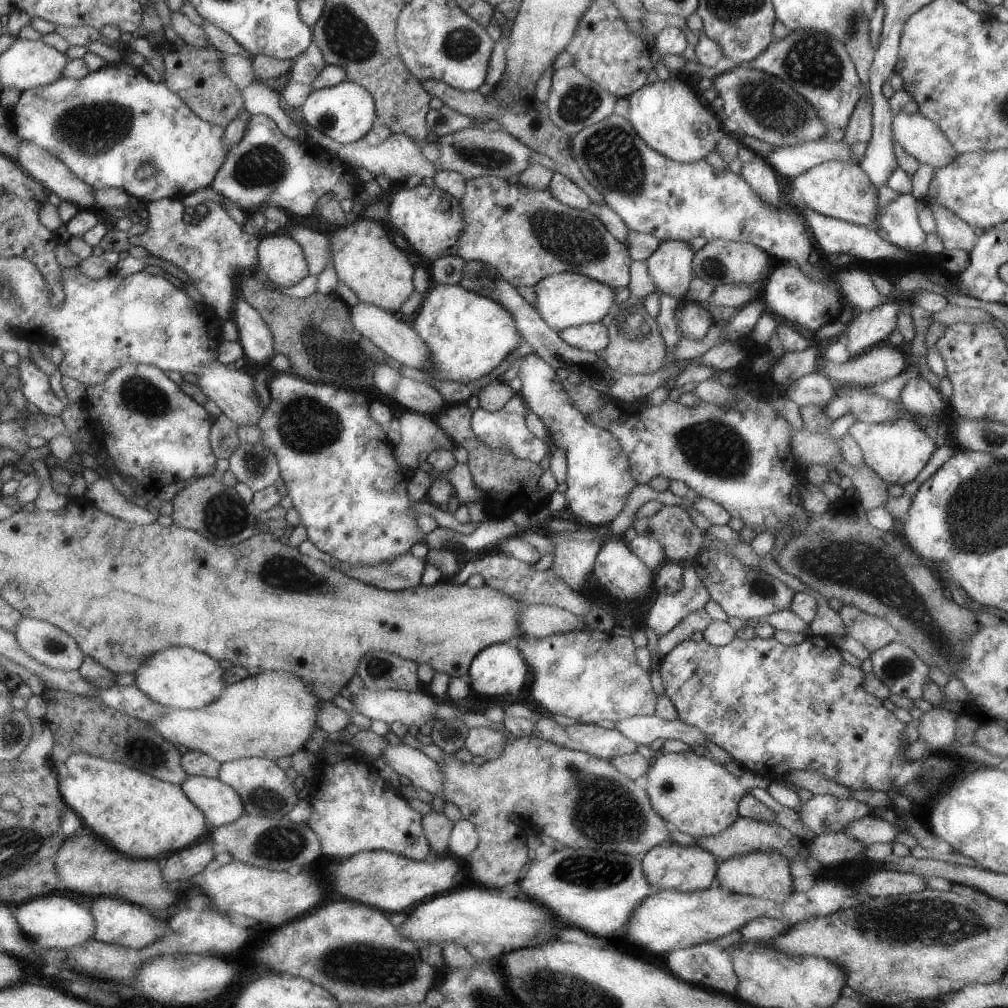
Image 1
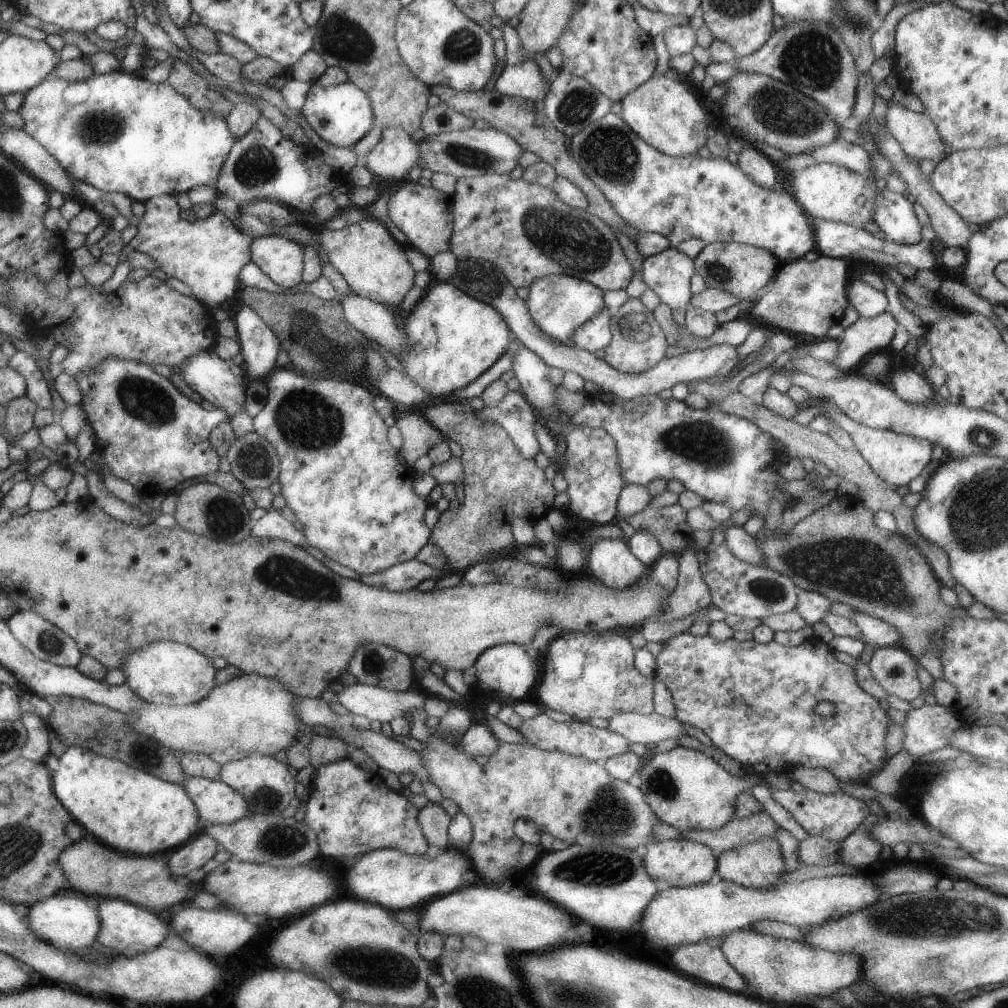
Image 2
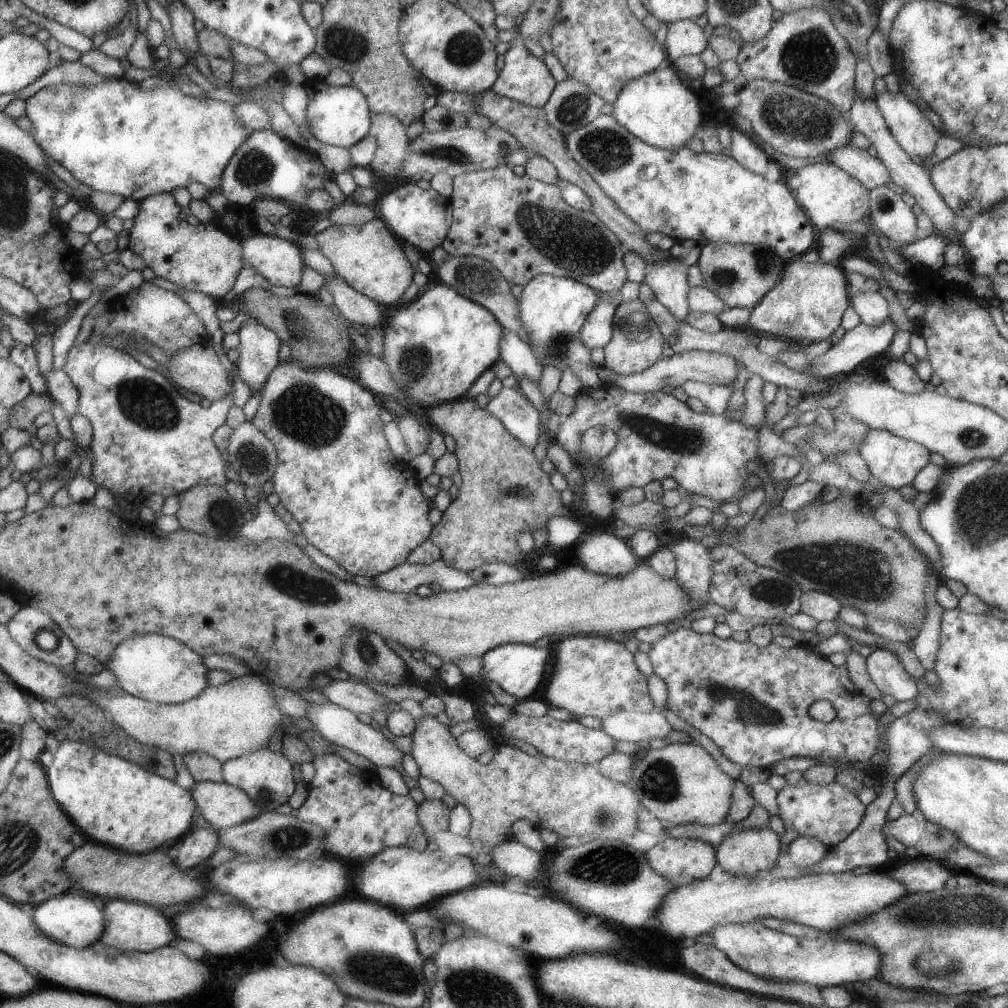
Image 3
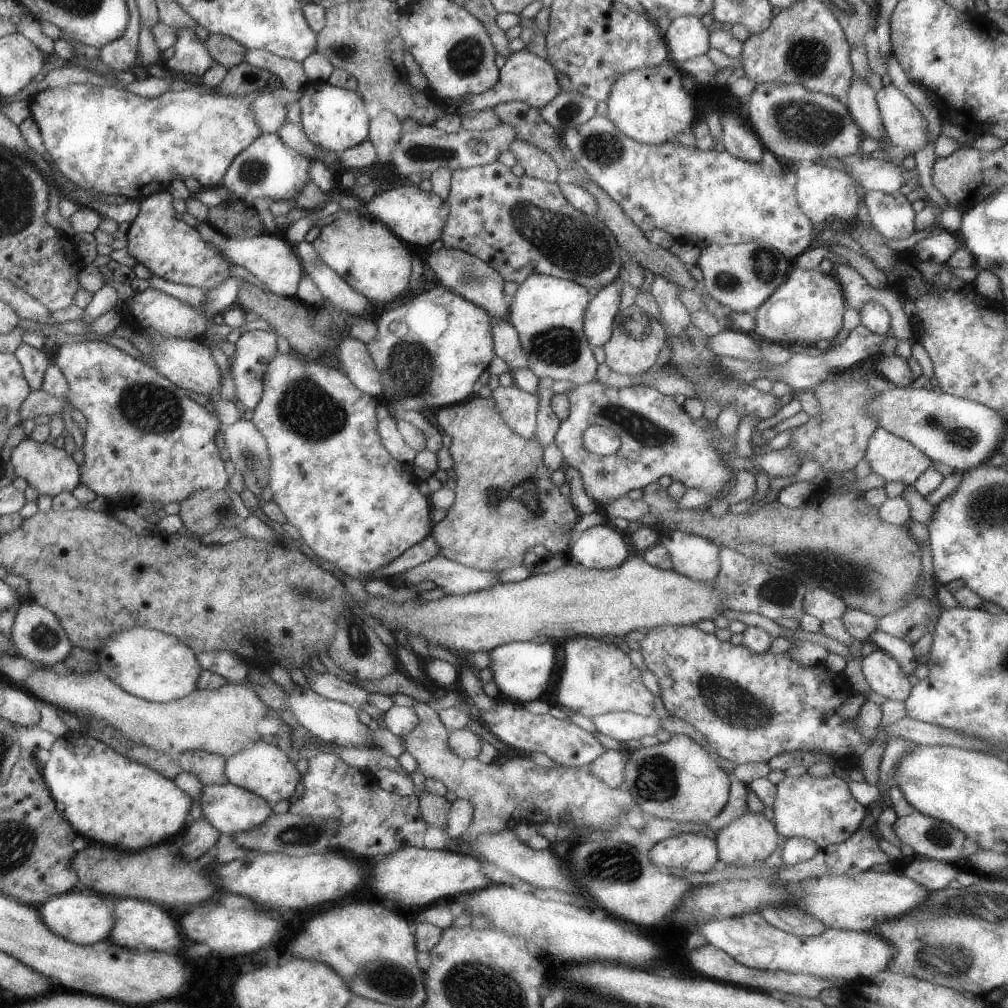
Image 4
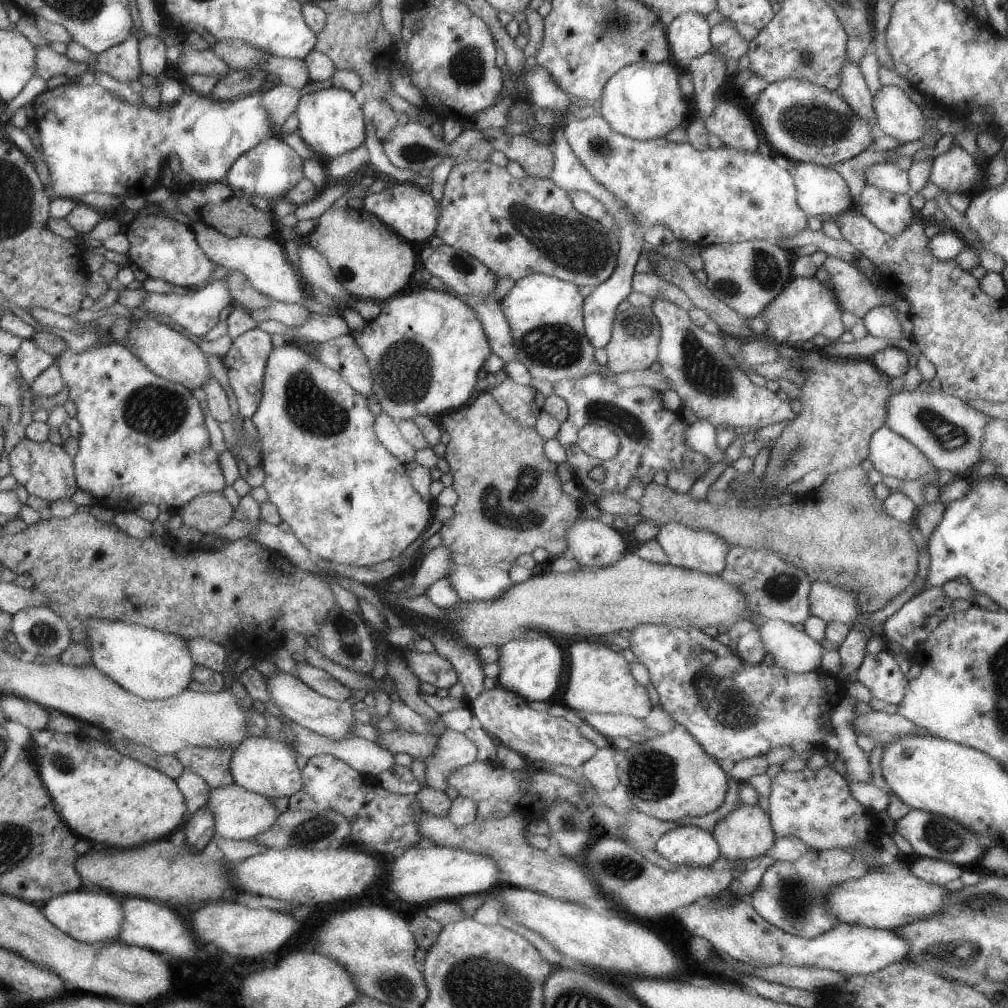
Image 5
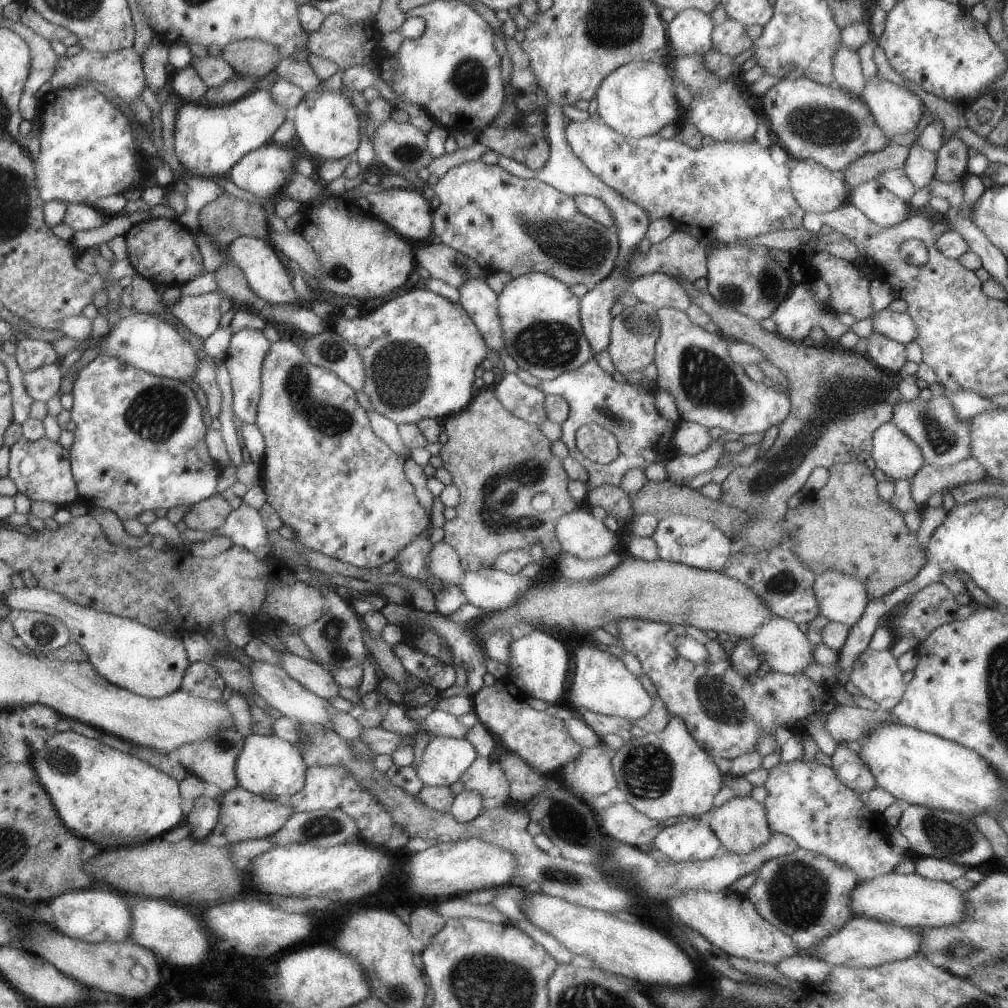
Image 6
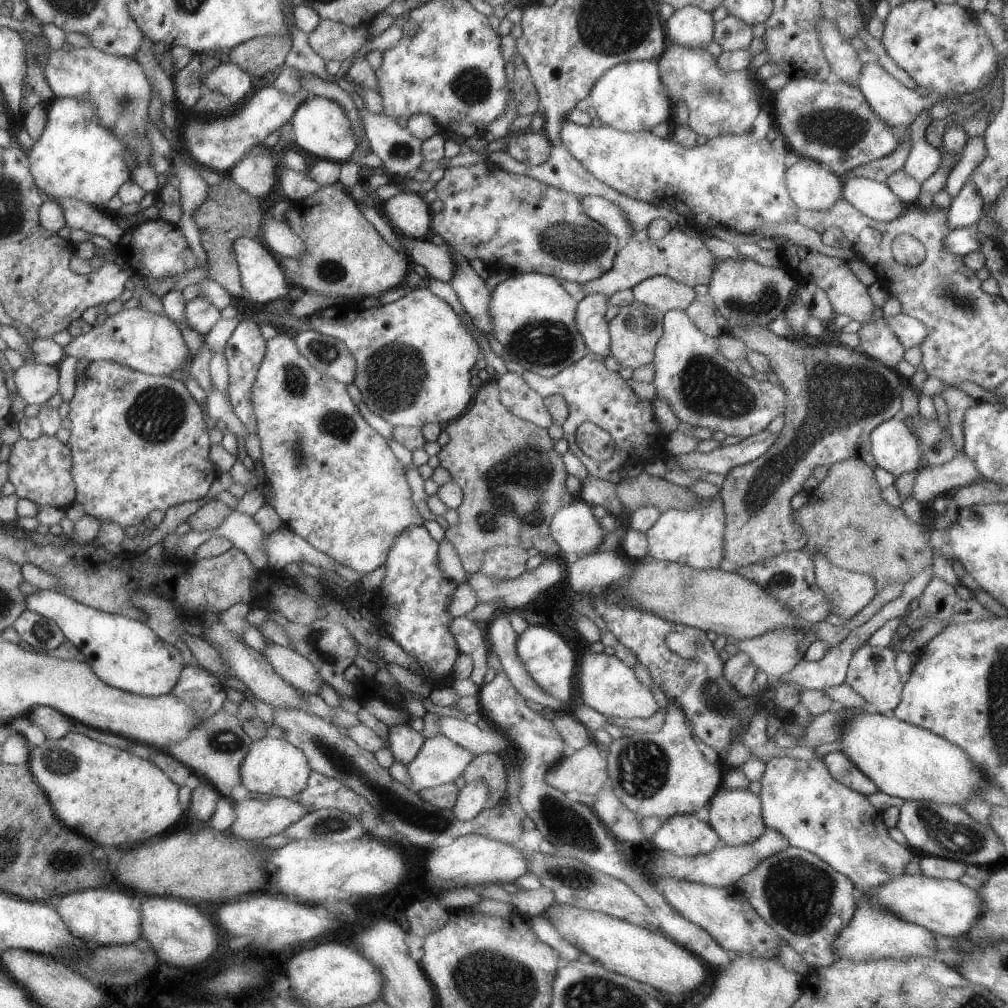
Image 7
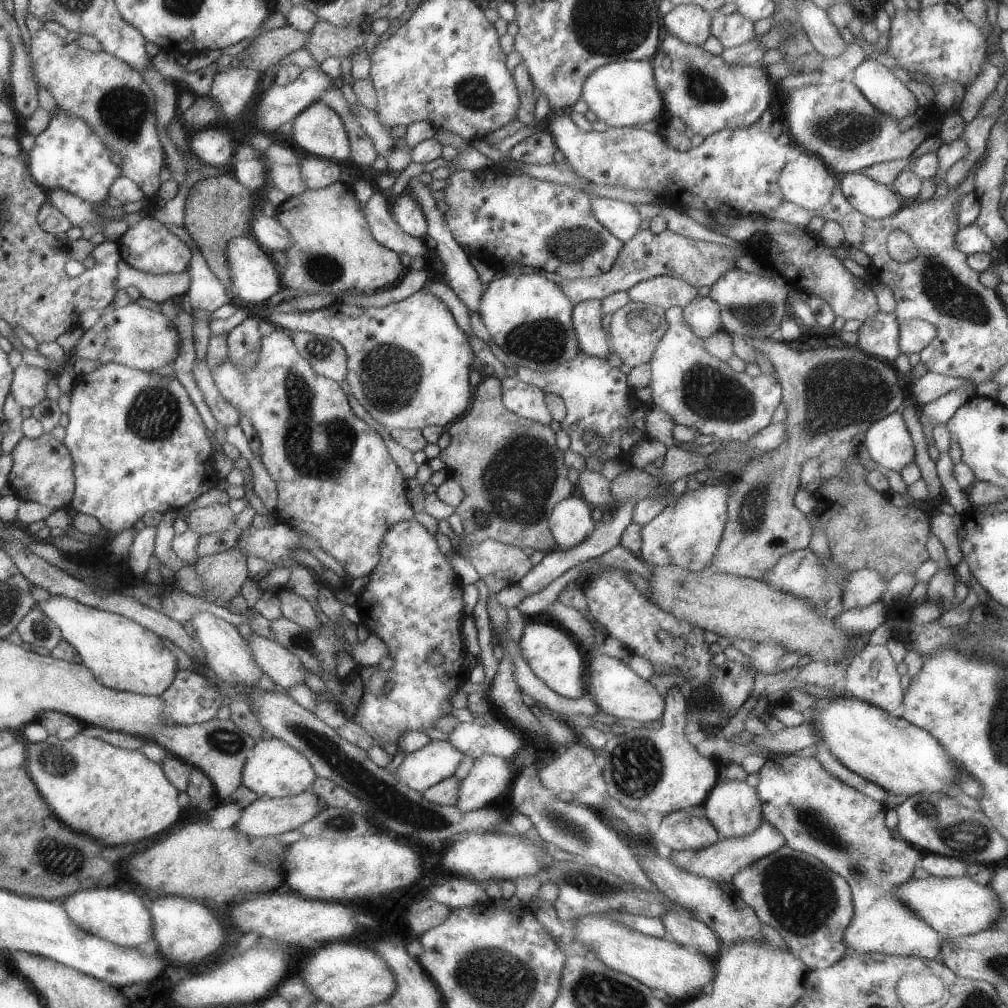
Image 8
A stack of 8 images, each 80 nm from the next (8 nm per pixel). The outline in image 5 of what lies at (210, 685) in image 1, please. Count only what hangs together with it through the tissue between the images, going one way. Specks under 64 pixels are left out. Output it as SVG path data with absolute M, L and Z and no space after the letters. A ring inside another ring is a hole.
M91 619L86 625L86 644L90 648L93 666L115 681L123 690L150 701L166 699L188 688L195 666L187 643L177 635L151 630L135 623Z

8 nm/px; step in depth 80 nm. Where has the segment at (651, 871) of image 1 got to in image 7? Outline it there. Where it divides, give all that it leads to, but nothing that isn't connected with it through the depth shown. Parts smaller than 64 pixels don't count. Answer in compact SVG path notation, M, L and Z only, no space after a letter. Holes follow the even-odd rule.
M694 814L665 818L650 842L654 851L671 853L676 857L704 855L721 844L719 835L709 823L702 822Z

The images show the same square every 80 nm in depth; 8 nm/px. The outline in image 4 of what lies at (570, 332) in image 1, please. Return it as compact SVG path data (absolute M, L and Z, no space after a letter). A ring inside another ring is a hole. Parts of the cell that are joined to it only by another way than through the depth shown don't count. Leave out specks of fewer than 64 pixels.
M624 275L598 290L587 303L582 319L582 333L590 346L603 346L611 338L613 319L620 309L620 290Z

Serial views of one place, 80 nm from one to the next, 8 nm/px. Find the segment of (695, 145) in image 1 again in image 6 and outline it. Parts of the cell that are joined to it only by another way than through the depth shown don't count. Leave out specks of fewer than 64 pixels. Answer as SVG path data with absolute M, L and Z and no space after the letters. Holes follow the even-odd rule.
M631 61L610 72L594 96L602 122L623 136L641 138L657 135L667 124L680 123L681 107L674 95L675 82L667 66L649 61Z

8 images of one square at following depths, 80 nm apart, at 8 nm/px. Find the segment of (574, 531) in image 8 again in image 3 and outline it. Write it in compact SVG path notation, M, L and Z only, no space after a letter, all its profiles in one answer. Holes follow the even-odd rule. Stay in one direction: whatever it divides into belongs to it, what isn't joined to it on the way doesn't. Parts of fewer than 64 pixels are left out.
M594 529L582 537L572 550L574 562L606 577L627 574L638 562L627 540Z

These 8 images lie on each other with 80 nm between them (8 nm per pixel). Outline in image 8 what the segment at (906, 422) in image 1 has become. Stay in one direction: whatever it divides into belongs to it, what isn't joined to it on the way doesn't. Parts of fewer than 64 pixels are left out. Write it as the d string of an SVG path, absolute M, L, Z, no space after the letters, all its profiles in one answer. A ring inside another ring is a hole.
M903 406L875 421L864 434L864 446L879 467L899 472L913 463L913 443L901 419Z

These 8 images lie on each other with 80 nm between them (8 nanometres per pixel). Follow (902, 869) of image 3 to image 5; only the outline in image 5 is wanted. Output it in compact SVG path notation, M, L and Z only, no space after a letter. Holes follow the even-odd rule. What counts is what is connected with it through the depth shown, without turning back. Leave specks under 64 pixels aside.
M929 857L917 858L905 871L938 887L943 887L947 882L959 878L962 872L960 866Z

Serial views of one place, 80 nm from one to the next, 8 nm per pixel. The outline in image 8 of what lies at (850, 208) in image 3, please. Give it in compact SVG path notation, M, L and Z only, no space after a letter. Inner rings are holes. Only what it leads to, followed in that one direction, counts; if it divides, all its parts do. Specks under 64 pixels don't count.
M800 150L799 156L783 165L777 179L785 201L811 211L822 207L832 195L838 177L830 171L825 163L810 152Z

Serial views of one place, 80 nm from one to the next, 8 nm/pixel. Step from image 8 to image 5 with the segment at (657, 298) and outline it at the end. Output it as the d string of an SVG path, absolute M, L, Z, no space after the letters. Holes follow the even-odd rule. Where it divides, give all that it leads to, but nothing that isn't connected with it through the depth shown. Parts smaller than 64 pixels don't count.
M633 273L631 281L632 291L646 294L651 300L657 295L665 297L668 301L680 306L684 311L689 312L694 308L691 299L674 284L661 280L655 273Z

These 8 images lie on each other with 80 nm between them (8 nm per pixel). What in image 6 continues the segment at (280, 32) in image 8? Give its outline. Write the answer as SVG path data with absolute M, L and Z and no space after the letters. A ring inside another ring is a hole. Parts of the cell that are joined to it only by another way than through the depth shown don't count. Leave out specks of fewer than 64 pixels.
M259 39L234 40L220 48L220 56L236 73L263 77L282 59L279 50Z

